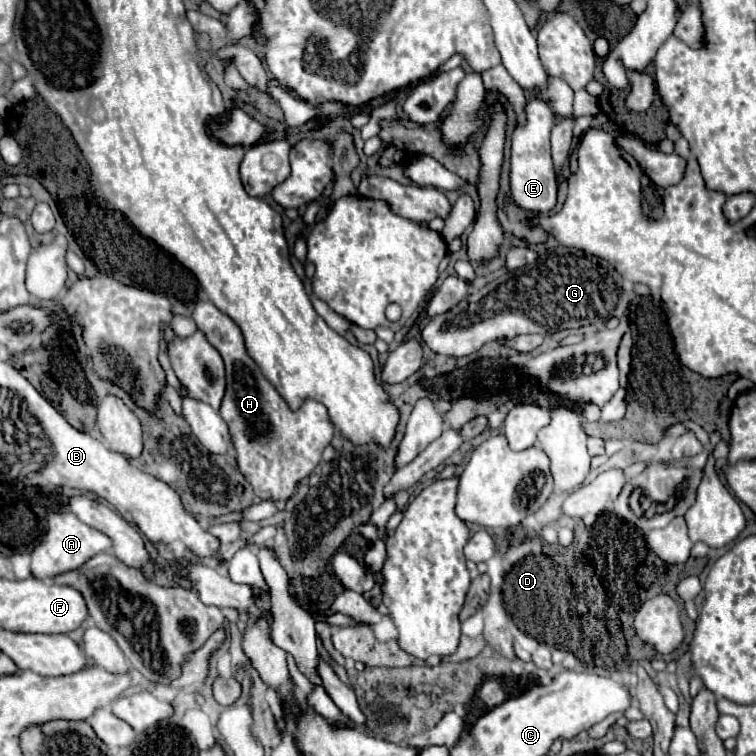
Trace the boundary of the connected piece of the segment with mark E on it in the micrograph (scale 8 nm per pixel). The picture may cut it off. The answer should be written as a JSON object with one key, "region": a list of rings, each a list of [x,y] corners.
{"region":[[[531,97],[527,103],[527,123],[513,131],[511,139],[511,197],[515,205],[527,213],[549,213],[557,203],[557,179],[553,175],[553,163],[549,155],[549,133],[555,125],[553,111],[539,97]]]}

